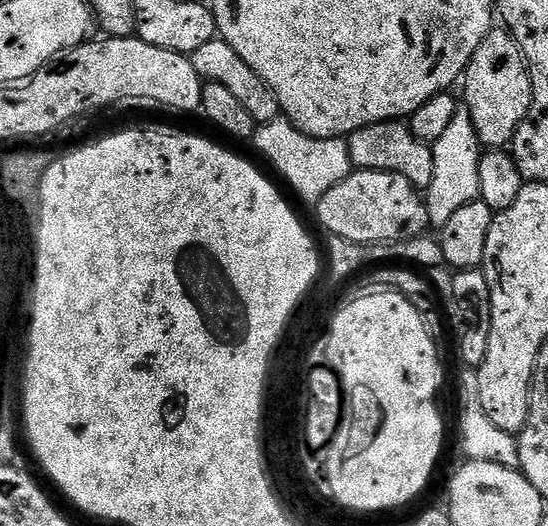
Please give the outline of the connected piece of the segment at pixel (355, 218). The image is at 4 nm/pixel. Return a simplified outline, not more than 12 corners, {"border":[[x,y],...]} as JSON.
{"border":[[352,170],[317,204],[328,236],[403,243],[428,230],[420,188]]}

